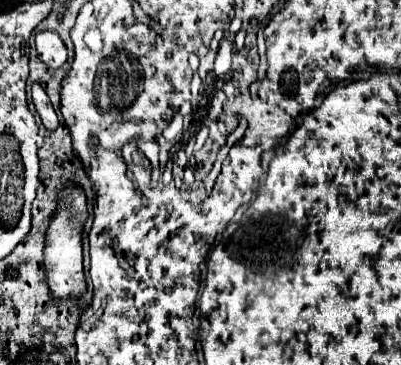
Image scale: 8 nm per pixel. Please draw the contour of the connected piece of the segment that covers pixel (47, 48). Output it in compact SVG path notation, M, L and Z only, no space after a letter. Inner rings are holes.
M52 30L36 34L36 50L40 60L50 68L60 68L66 62L66 46Z

